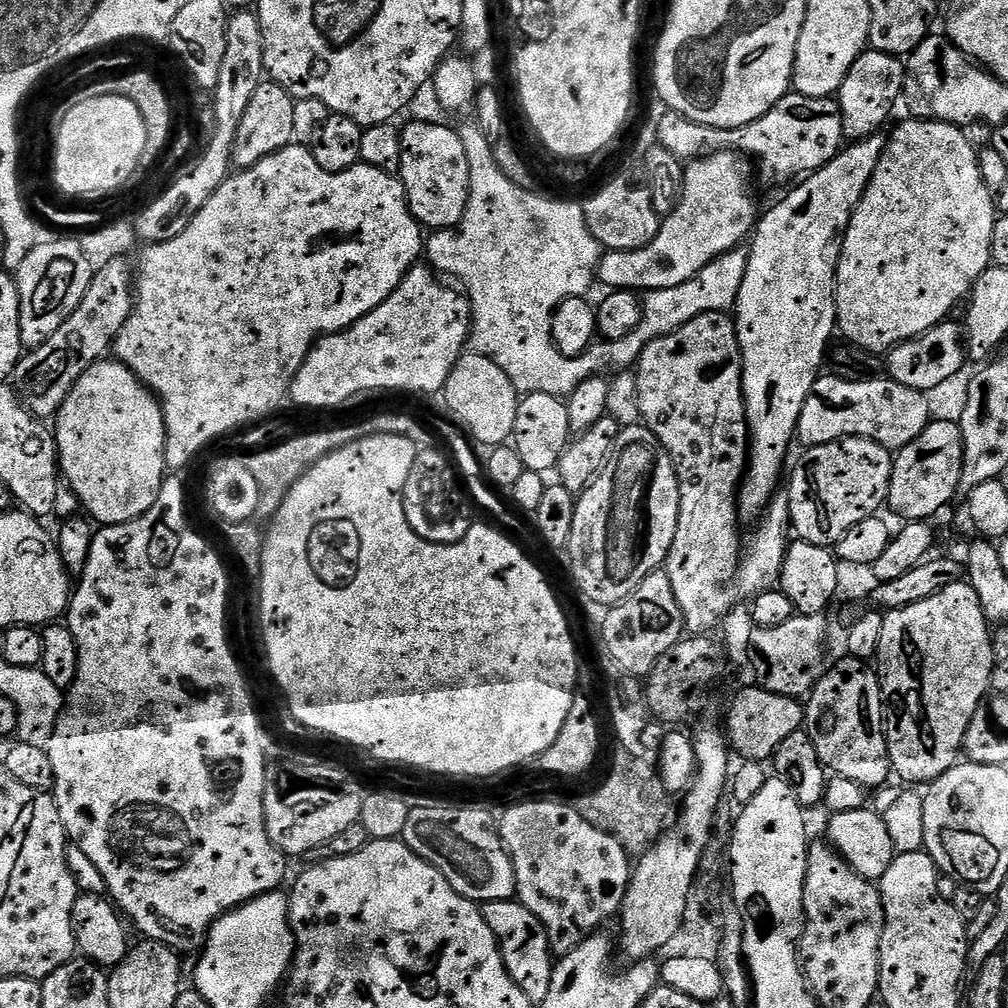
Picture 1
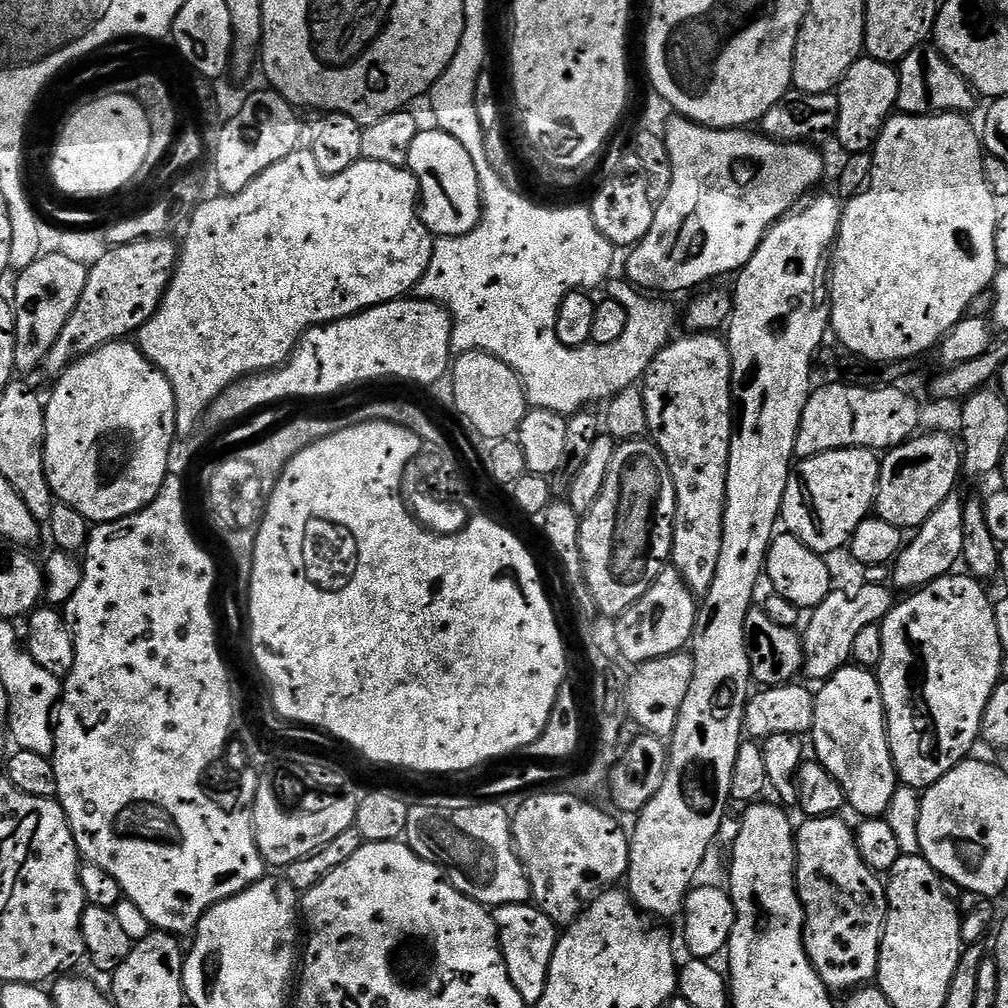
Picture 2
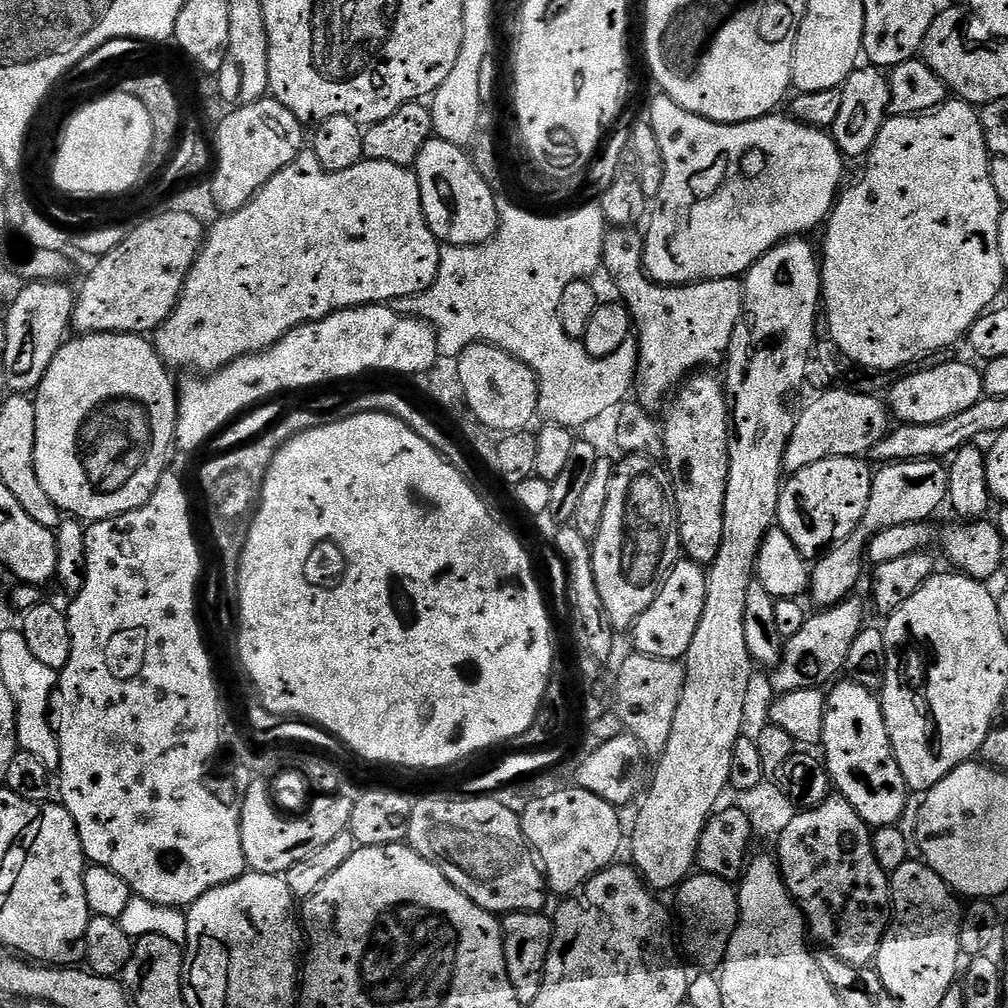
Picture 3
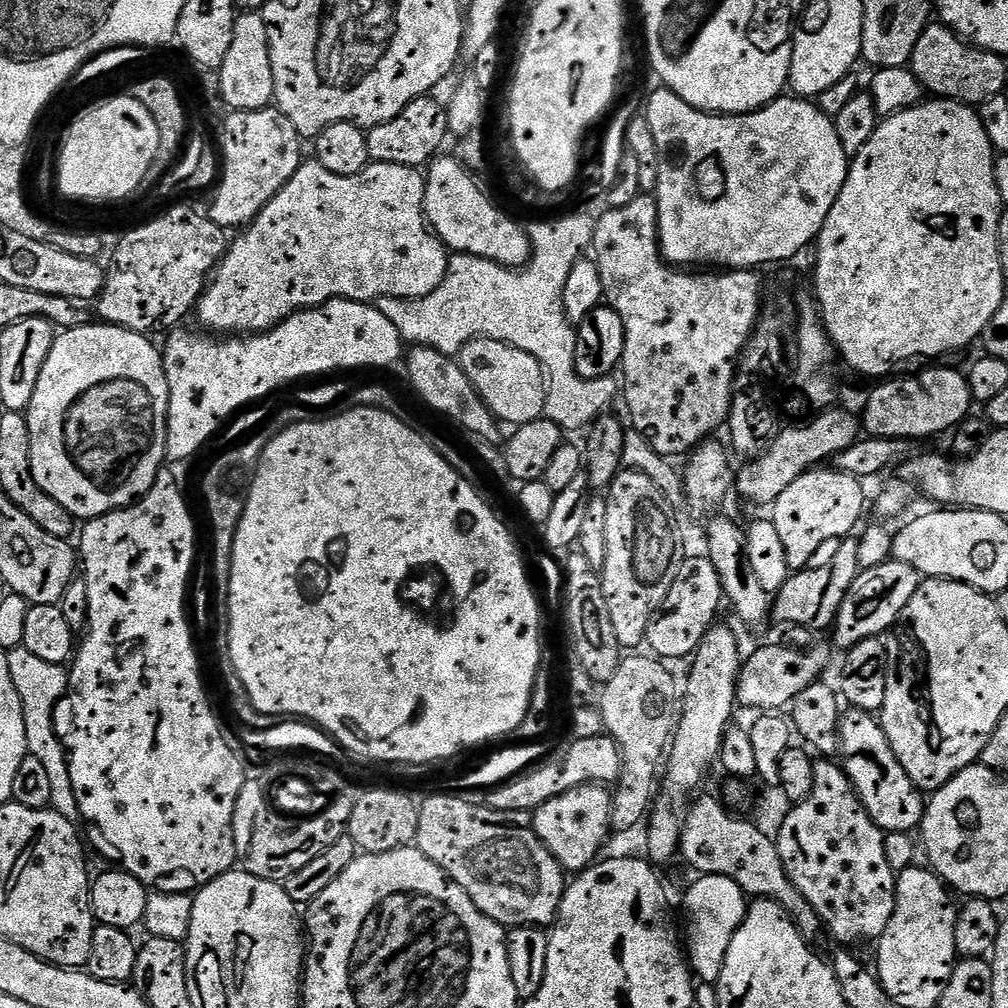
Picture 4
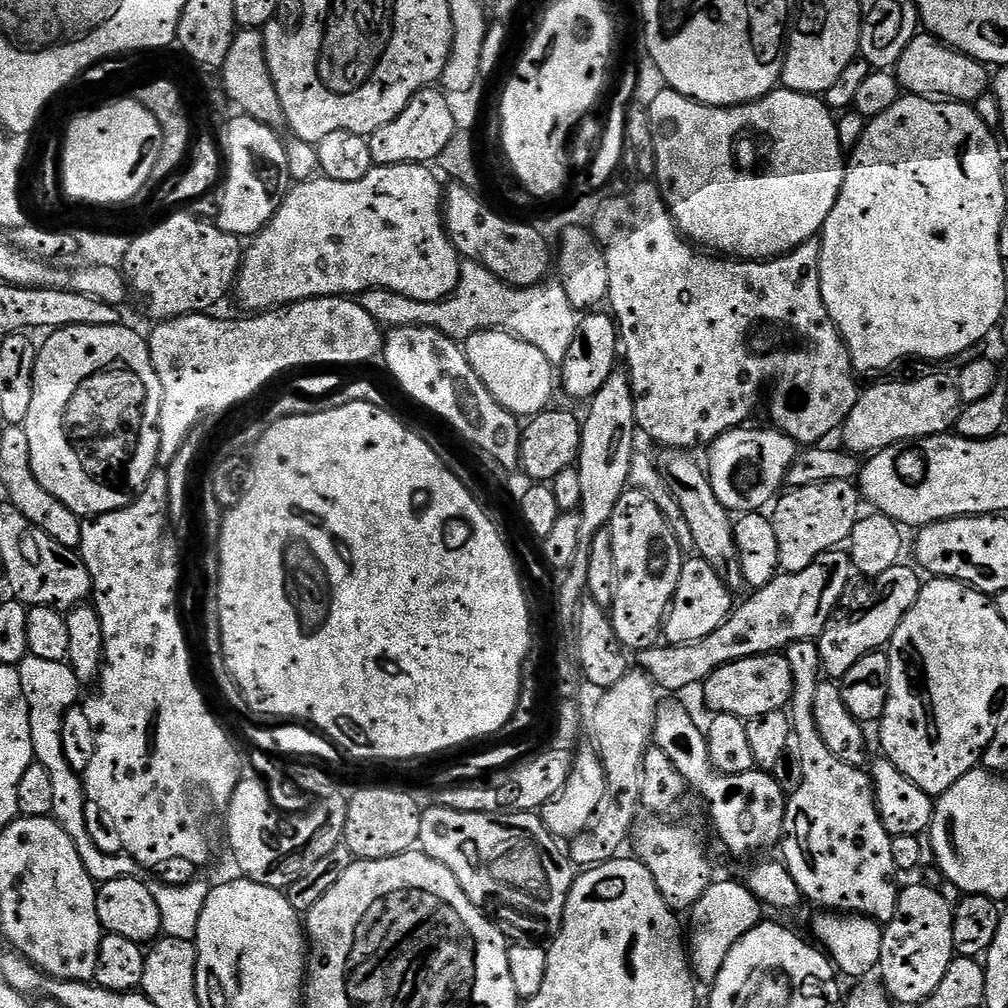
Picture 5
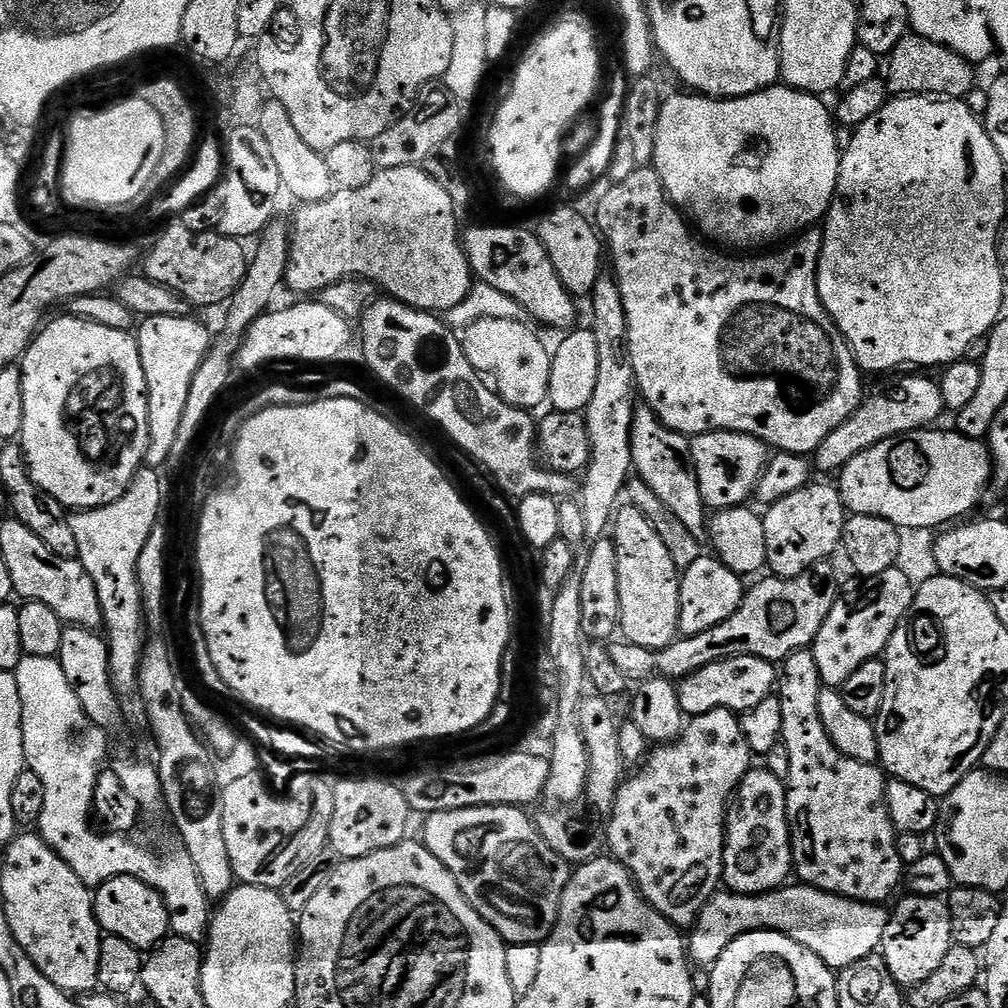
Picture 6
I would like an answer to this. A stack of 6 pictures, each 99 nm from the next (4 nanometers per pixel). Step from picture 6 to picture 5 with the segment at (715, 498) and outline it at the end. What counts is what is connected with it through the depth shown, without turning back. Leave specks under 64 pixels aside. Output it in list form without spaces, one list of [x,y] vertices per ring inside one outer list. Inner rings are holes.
[[[752,427],[731,428],[706,448],[706,471],[710,478],[710,486],[714,495],[718,497],[718,502],[722,502],[722,506],[733,514],[767,509],[785,487],[790,466],[798,455],[796,441],[790,439],[779,428]]]

